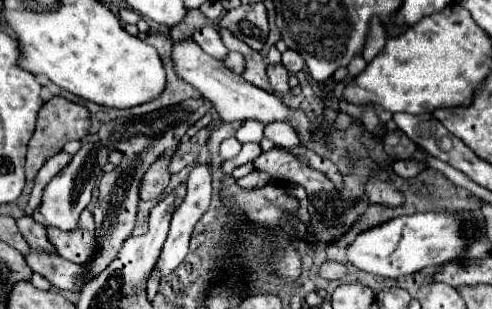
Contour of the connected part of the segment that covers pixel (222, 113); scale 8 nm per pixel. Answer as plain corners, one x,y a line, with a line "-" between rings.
183,40
183,42
175,42
173,46
173,62
175,62
175,72
185,80
189,82
191,86
195,86
203,98
207,98
219,118
223,122
245,122
245,120
259,120
263,124
269,124
269,122
289,122
295,132
299,134
299,138
303,140
311,140
315,134
313,134
313,126
309,122
309,118
305,116
303,110
293,110
289,106
285,106
285,102
261,88
255,88
253,84
245,82
243,76
235,76
235,72
231,72
229,68
225,68
219,60
207,56
197,44
195,40

